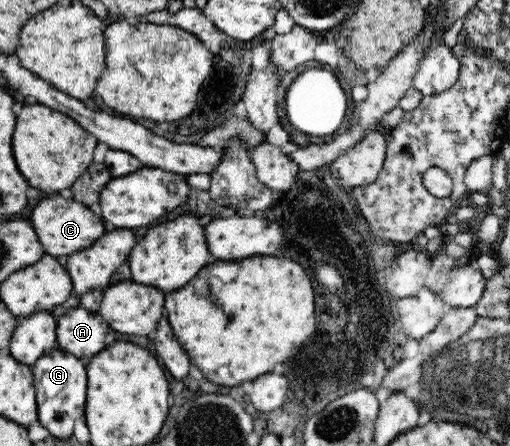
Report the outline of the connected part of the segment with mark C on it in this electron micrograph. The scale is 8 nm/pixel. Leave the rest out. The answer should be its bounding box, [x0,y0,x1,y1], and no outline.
[32,194,106,257]

